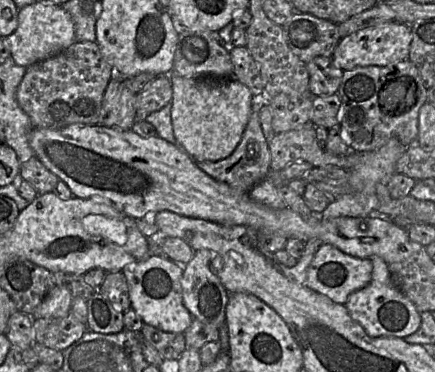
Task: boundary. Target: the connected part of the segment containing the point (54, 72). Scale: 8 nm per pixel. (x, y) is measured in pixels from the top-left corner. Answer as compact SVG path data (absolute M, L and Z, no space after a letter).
M75 42L68 49L28 66L17 88L16 99L34 128L100 125L103 95L109 81L115 76L119 77L96 42Z

